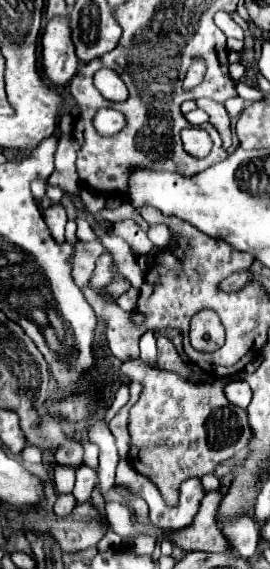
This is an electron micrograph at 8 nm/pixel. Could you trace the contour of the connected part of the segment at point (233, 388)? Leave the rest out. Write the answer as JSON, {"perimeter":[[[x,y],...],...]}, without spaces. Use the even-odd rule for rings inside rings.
{"perimeter":[[[242,380],[230,382],[230,384],[226,386],[226,396],[228,396],[230,402],[234,402],[234,404],[240,406],[240,408],[246,408],[246,406],[250,404],[250,398],[252,398],[248,382],[242,382]]]}

